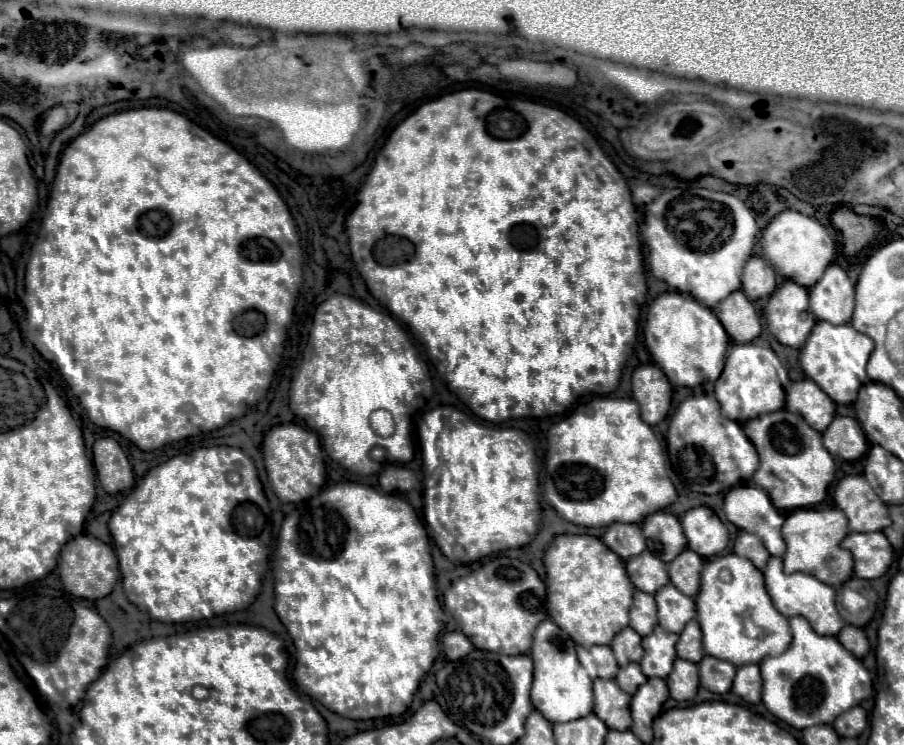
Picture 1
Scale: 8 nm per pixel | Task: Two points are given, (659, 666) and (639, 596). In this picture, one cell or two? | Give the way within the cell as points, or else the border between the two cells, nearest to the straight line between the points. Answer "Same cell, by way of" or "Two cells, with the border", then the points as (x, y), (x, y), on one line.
Two cells, with the border (642, 637), (649, 635), (653, 631), (653, 628), (657, 624), (659, 624)

